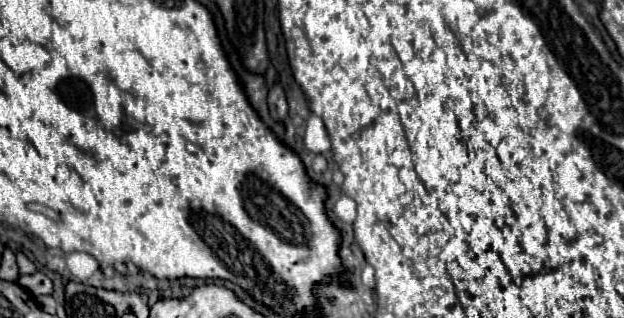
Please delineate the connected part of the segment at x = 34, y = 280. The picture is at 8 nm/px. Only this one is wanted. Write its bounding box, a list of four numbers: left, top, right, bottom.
[18,273,52,297]

